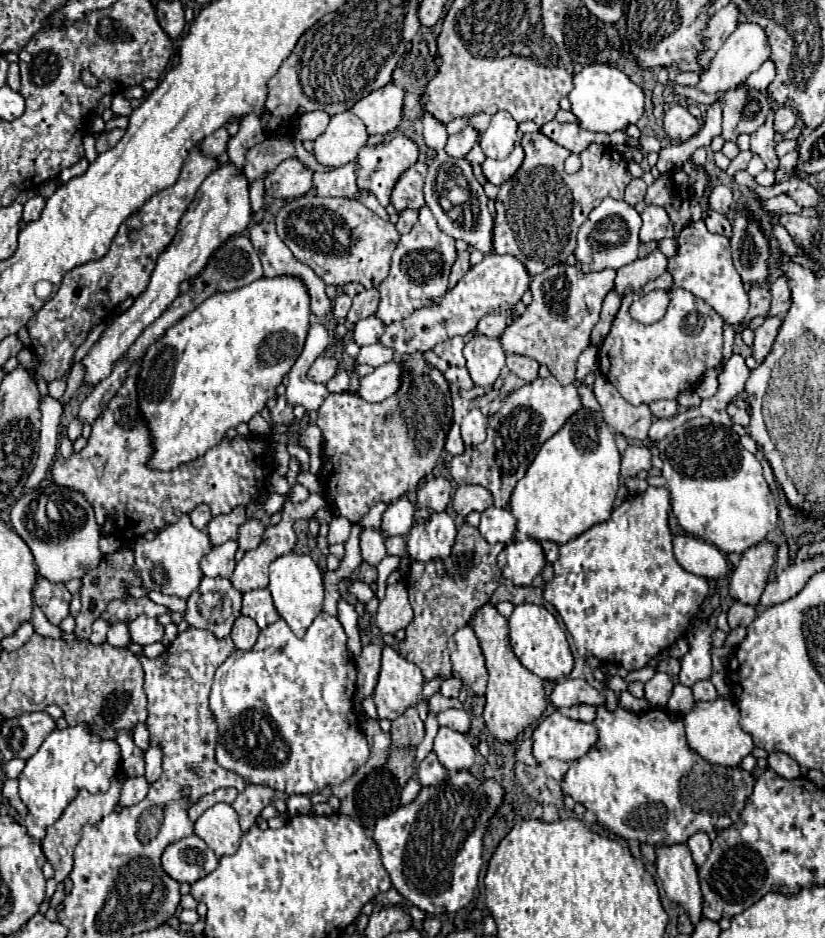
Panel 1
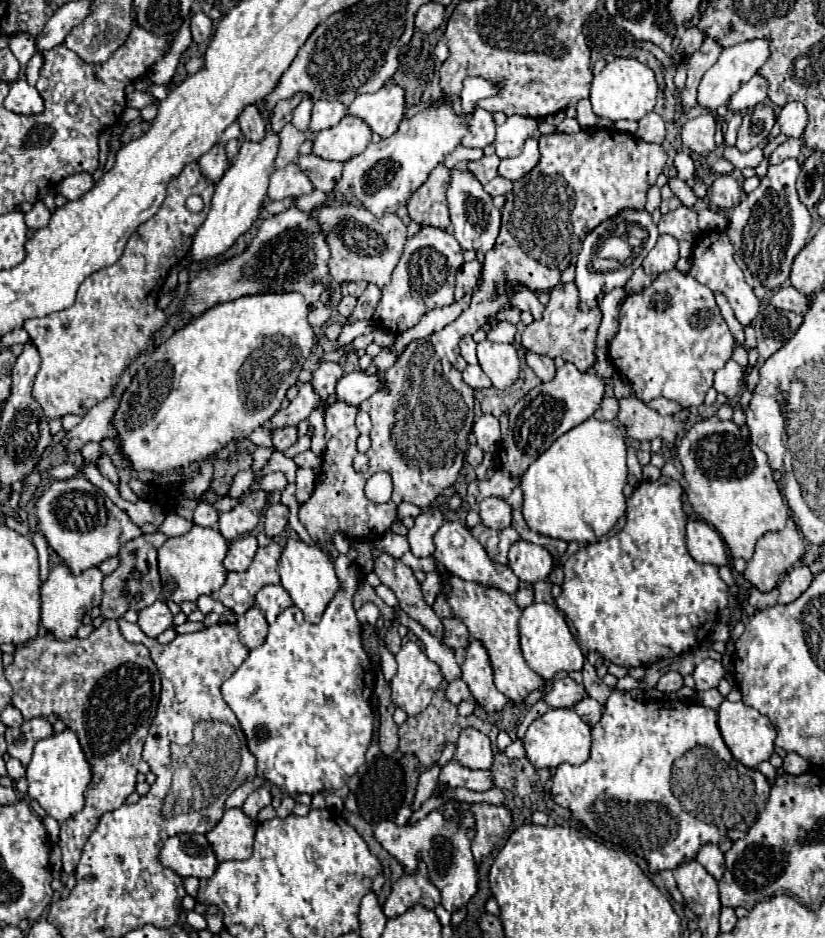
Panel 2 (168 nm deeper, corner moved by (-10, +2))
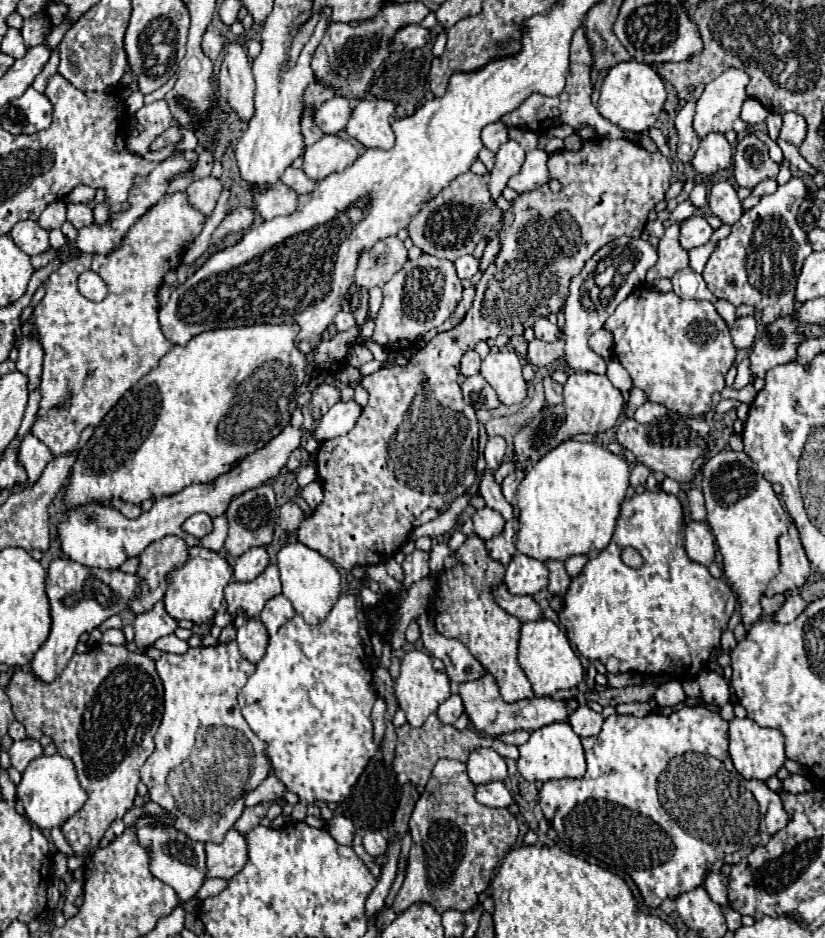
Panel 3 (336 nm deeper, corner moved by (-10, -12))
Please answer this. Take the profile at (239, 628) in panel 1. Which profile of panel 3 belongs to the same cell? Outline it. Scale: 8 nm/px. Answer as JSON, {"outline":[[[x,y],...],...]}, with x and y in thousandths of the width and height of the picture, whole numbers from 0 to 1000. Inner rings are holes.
{"outline":[[[314,659],[299,661],[287,672],[290,695],[292,695],[295,701],[299,701],[307,708],[312,708],[319,701],[319,697],[324,693],[324,684],[326,684],[326,678],[324,678],[324,672],[321,672],[321,667],[316,665]]]}

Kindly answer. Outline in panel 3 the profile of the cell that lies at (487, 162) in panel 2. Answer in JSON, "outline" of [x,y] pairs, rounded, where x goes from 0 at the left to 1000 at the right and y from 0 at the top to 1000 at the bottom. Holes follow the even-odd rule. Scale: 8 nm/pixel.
{"outline":[[[564,183],[554,188],[542,200],[537,200],[527,211],[522,211],[496,237],[496,254],[503,262],[508,262],[515,271],[525,271],[530,275],[554,277],[561,271],[571,271],[583,256],[590,252],[595,256],[607,237],[607,224],[593,209],[593,186],[578,188],[573,183]]]}

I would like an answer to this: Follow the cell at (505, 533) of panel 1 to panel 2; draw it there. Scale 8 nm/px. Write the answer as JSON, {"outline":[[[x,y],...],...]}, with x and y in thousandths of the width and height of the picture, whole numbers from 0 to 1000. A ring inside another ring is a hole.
{"outline":[[[588,531],[581,544],[583,557],[595,565],[610,565],[619,559],[619,539],[607,531]]]}

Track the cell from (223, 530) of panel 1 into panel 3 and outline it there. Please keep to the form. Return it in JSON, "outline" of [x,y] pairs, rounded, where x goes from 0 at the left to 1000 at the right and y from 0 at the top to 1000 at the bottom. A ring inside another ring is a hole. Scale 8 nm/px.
{"outline":[[[328,514],[316,516],[314,520],[304,520],[304,525],[297,525],[295,529],[280,533],[275,542],[275,552],[278,552],[278,571],[273,576],[273,586],[280,593],[292,593],[307,582],[326,580],[331,574],[333,552],[336,552],[336,537],[333,537],[333,525]]]}

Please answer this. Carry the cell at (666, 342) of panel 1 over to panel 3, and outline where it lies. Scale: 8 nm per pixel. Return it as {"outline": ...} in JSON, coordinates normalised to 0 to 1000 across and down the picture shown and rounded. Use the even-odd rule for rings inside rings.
{"outline":[[[775,305],[755,320],[733,343],[733,350],[745,360],[743,377],[762,397],[767,412],[777,414],[794,431],[804,431],[813,439],[830,443],[852,443],[864,435],[864,420],[879,414],[879,399],[891,386],[891,369],[881,345],[857,320],[828,320],[818,311],[794,311]]]}

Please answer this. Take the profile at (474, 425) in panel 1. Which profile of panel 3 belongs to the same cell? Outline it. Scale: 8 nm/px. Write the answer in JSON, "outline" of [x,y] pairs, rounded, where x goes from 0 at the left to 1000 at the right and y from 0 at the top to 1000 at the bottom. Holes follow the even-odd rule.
{"outline":[[[595,465],[590,469],[585,484],[588,484],[588,493],[590,493],[590,497],[595,501],[602,501],[605,499],[607,490],[612,486],[612,480],[615,480],[615,475],[612,475],[612,469],[607,465]]]}

